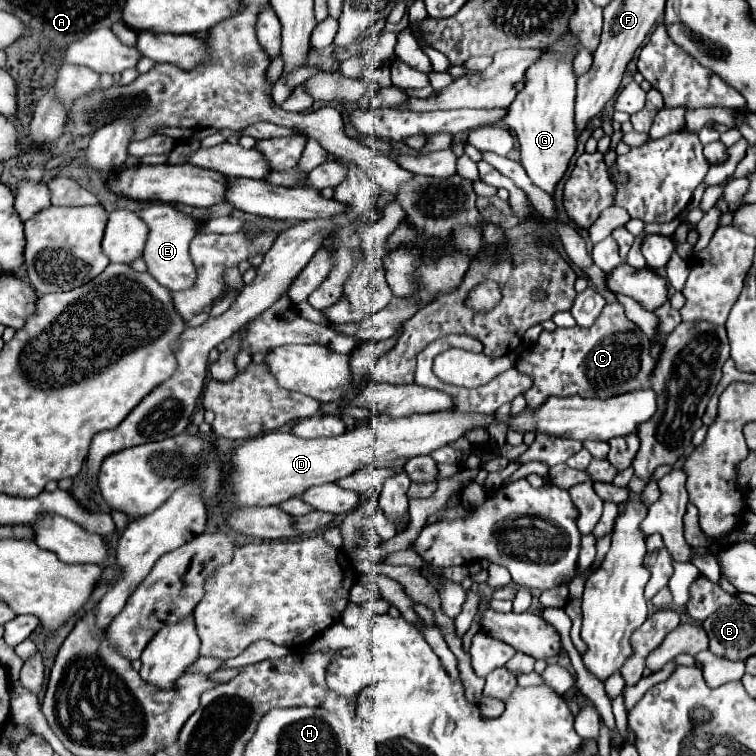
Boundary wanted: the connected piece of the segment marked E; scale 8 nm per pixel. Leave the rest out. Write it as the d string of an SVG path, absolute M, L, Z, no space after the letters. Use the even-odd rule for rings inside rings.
M151 203L139 211L143 221L149 225L149 239L145 245L143 259L147 263L147 271L151 277L167 287L169 291L185 291L191 289L197 281L197 269L189 255L189 243L195 235L195 223L189 215L179 213L173 205L167 203Z

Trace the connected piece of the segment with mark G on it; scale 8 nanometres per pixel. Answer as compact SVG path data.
M569 33L551 45L551 53L527 69L525 89L517 93L509 107L505 123L515 131L521 159L529 179L553 195L557 183L563 179L571 157L575 155L575 75L573 57L577 53L577 39Z

